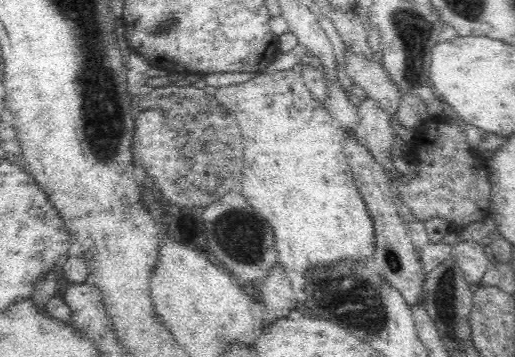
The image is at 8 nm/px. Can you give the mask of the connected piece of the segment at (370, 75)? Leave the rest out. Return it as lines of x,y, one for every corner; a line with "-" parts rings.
347,46
344,49
344,69
351,81
359,84
370,99
379,102
385,114
393,116
396,122
401,94
397,85
389,78
380,56
361,58
351,52

